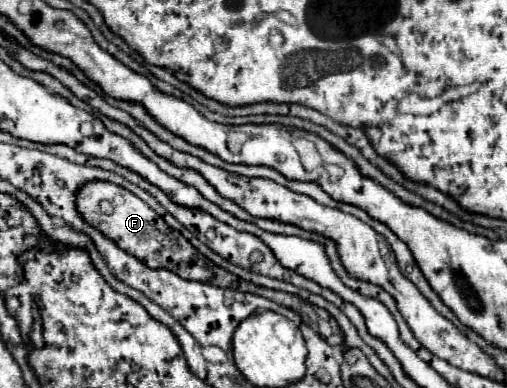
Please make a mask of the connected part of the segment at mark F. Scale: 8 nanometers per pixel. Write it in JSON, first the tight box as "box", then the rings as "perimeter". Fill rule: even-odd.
{"box":[78,181,208,281],"perimeter":[[[92,181],[92,183],[84,185],[78,193],[78,211],[88,223],[92,223],[108,239],[112,239],[120,249],[128,251],[130,255],[140,259],[144,265],[148,265],[152,269],[162,267],[162,269],[174,271],[176,275],[180,275],[184,279],[208,281],[208,271],[206,271],[204,263],[200,263],[202,257],[190,245],[190,241],[180,231],[168,227],[166,221],[154,209],[150,209],[142,199],[138,199],[128,189],[108,183],[108,181]],[[102,201],[108,201],[114,207],[112,213],[104,213],[100,209]]]}

